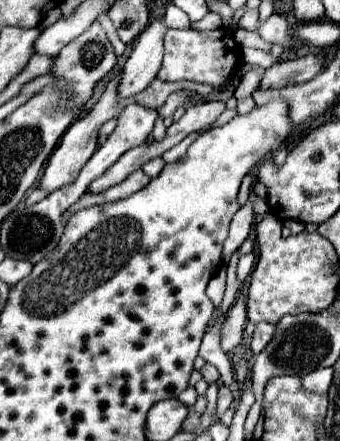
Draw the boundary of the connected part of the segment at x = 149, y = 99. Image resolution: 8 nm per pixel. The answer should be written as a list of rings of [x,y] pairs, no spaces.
[[[153,79],[149,83],[149,87],[145,91],[141,91],[135,101],[145,105],[145,107],[151,107],[151,109],[157,109],[165,103],[165,99],[173,93],[173,91],[179,91],[179,89],[193,89],[193,91],[199,91],[199,93],[211,93],[213,87],[207,85],[207,83],[191,83],[191,81],[161,81],[161,79]]]

